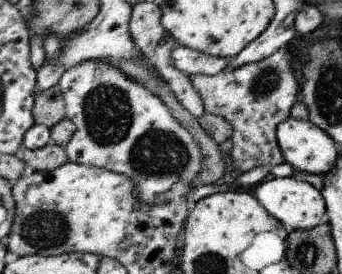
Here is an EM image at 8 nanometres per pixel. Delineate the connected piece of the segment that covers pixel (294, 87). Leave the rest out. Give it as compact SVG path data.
M289 47L277 49L271 57L243 65L233 71L224 70L216 75L191 75L191 85L202 99L204 112L223 117L235 130L231 162L240 174L259 166L279 166L285 162L281 145L277 144L276 130L279 123L290 118L301 86L291 67Z

